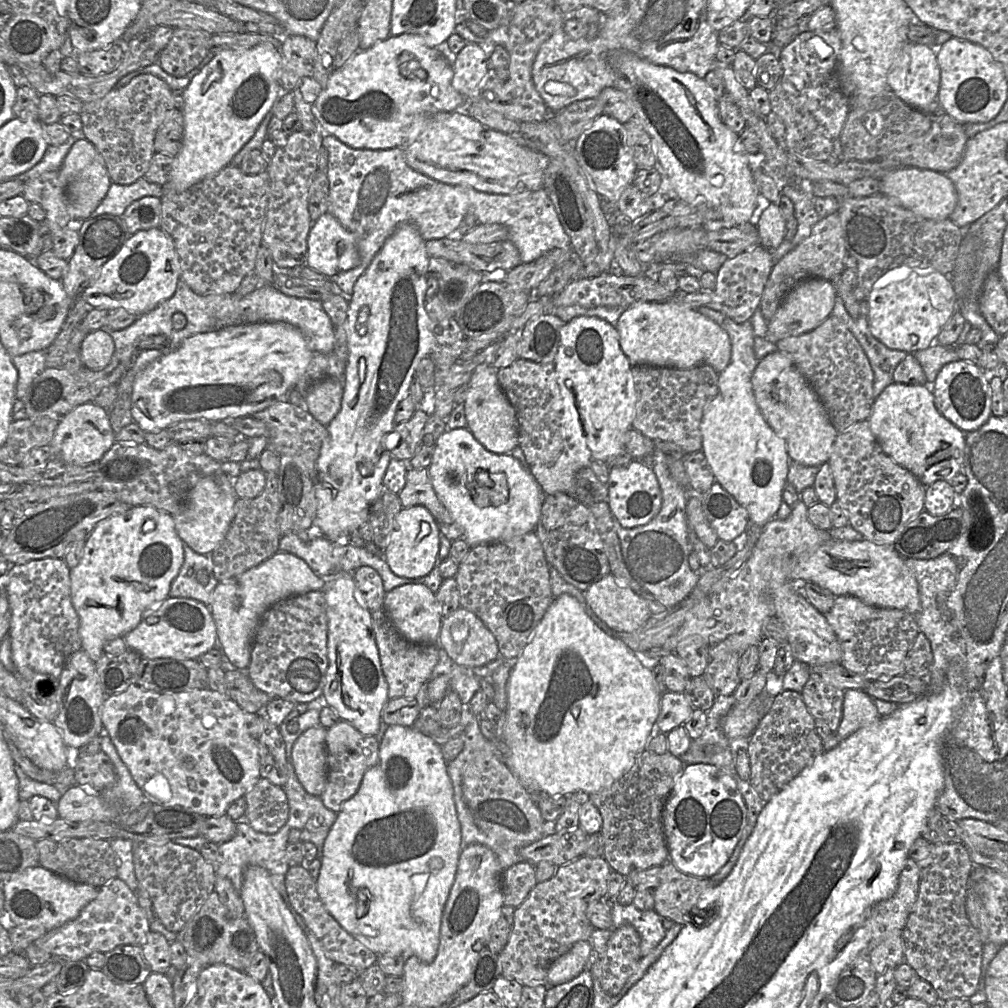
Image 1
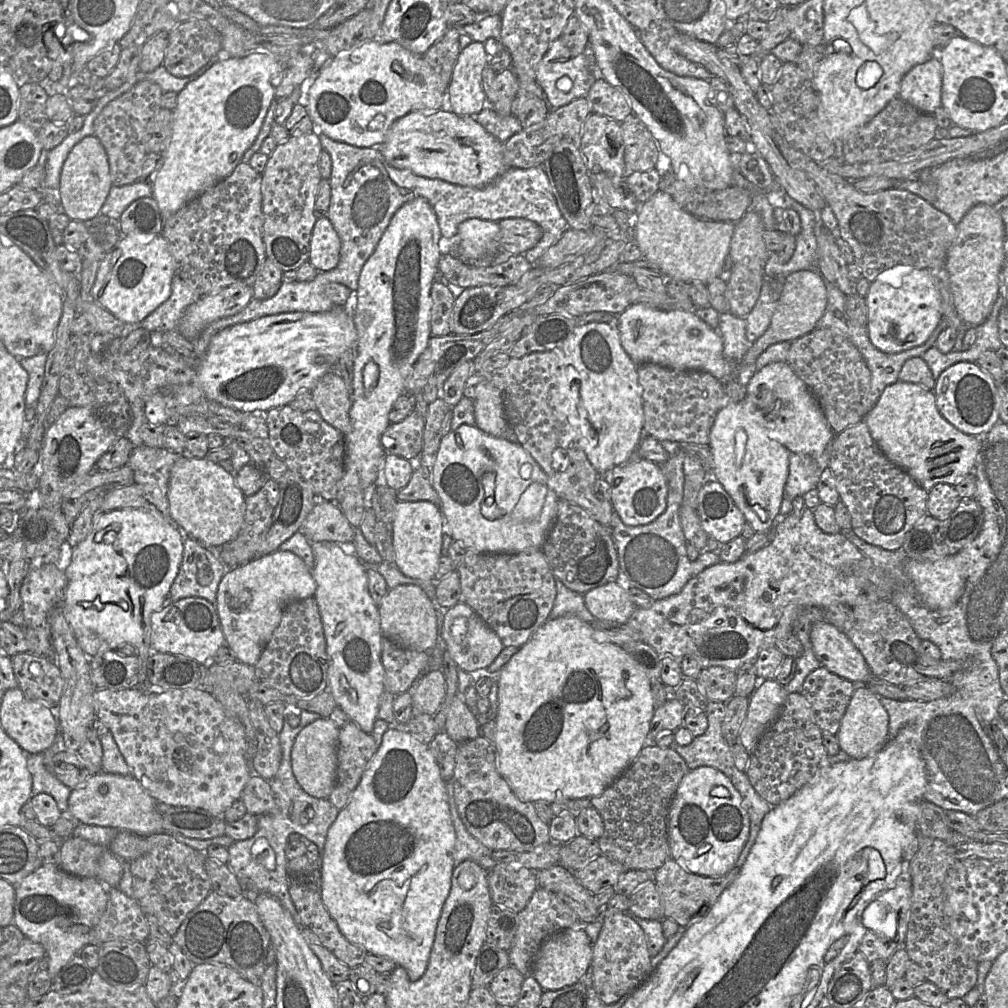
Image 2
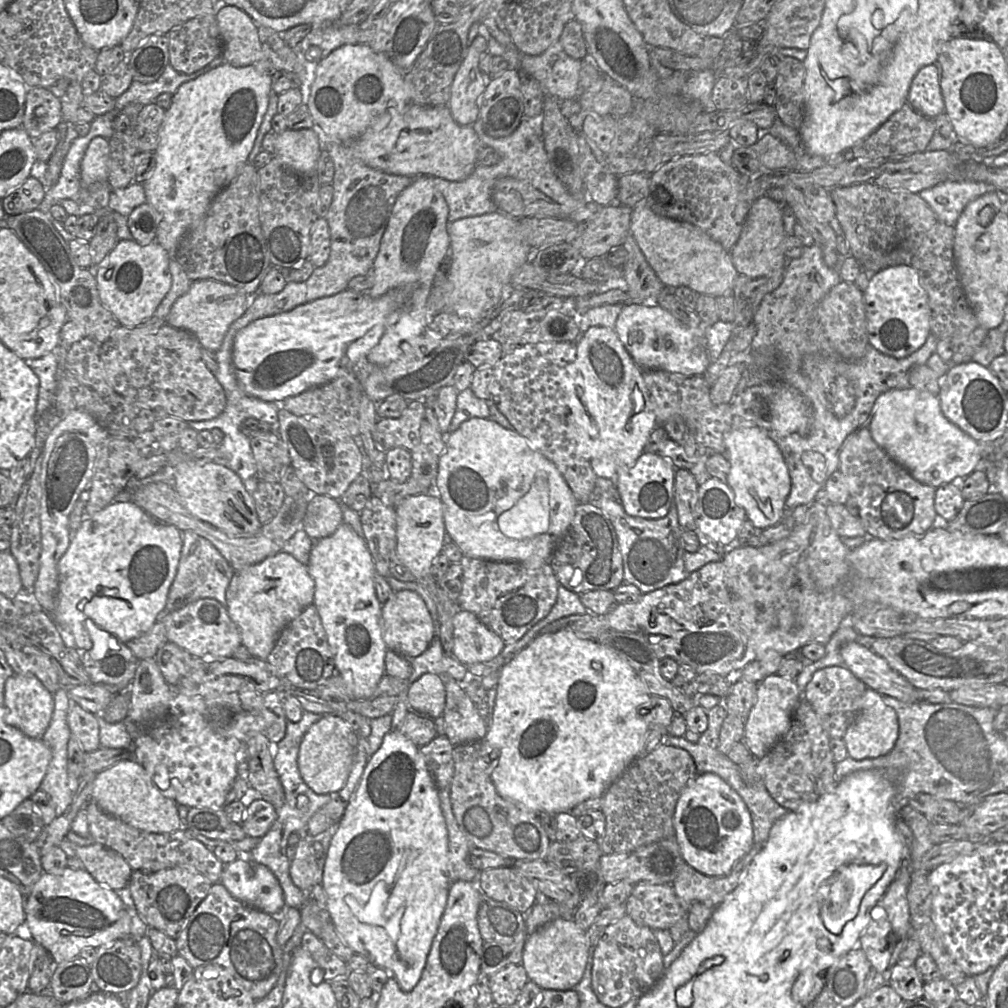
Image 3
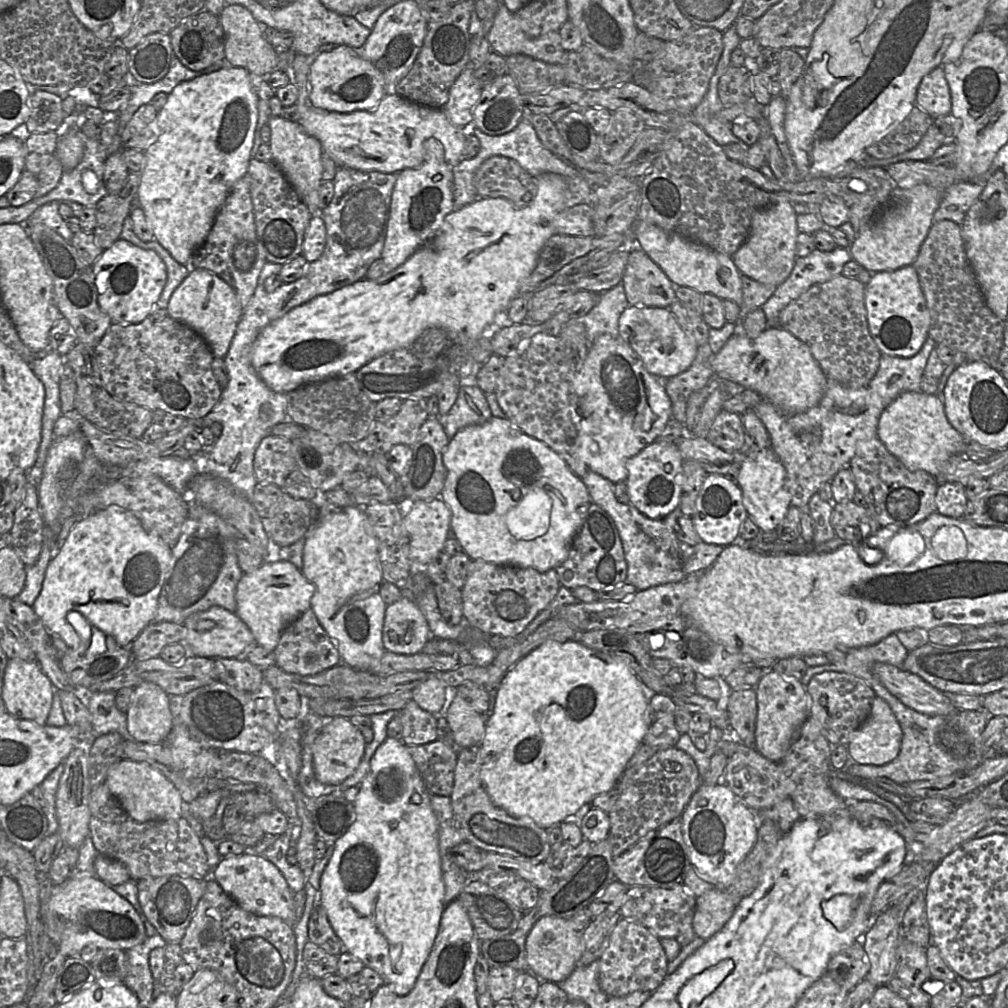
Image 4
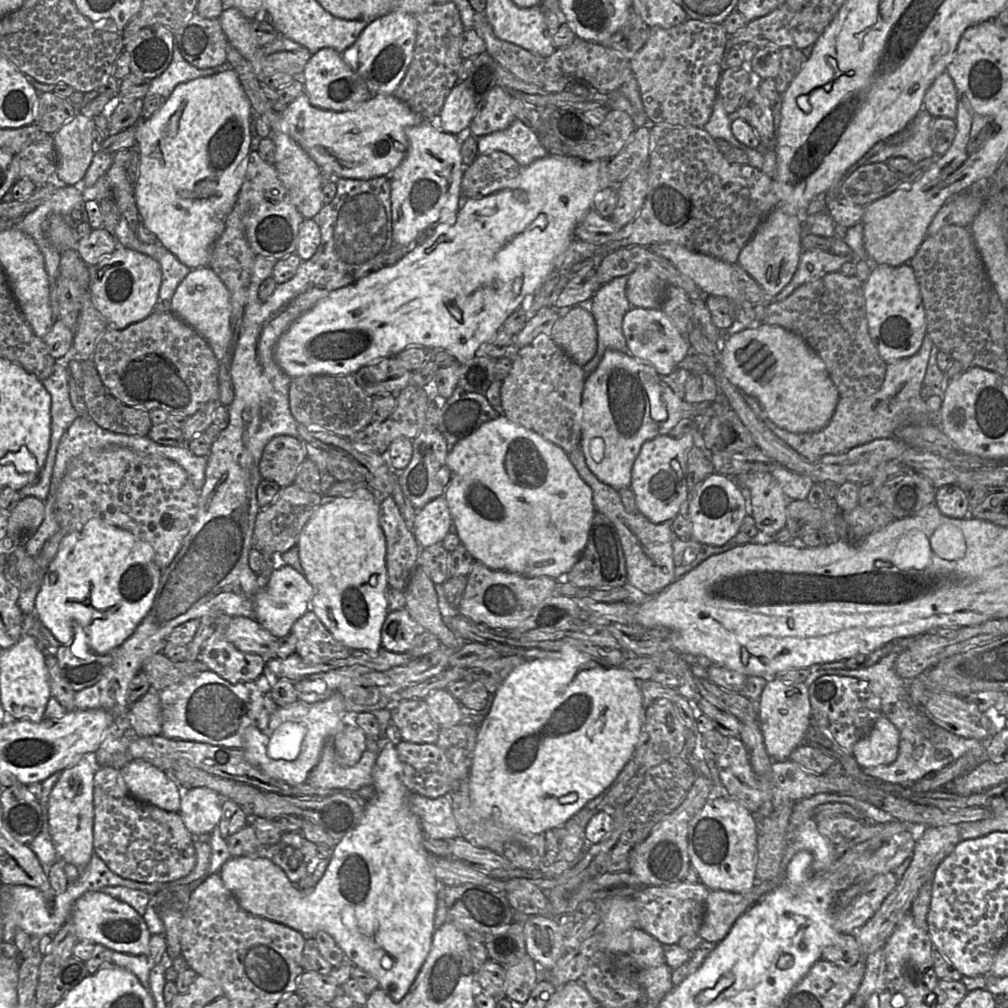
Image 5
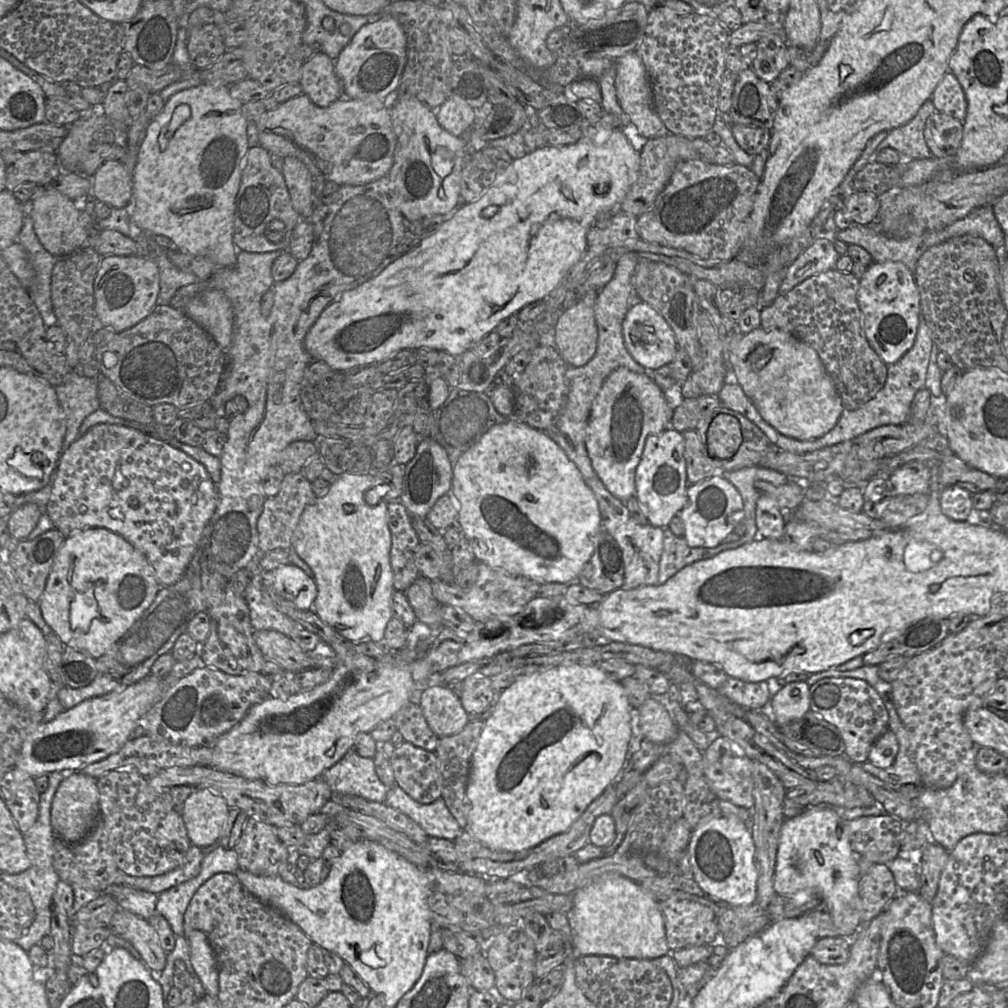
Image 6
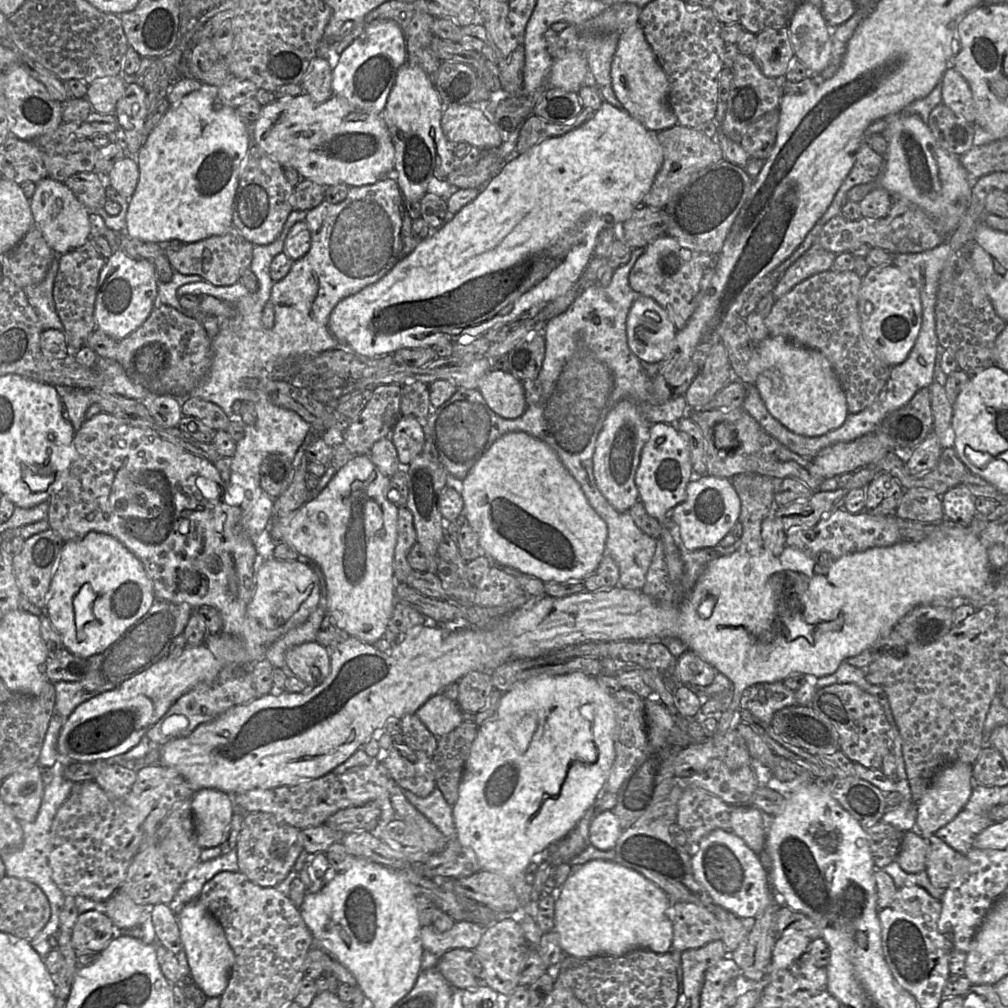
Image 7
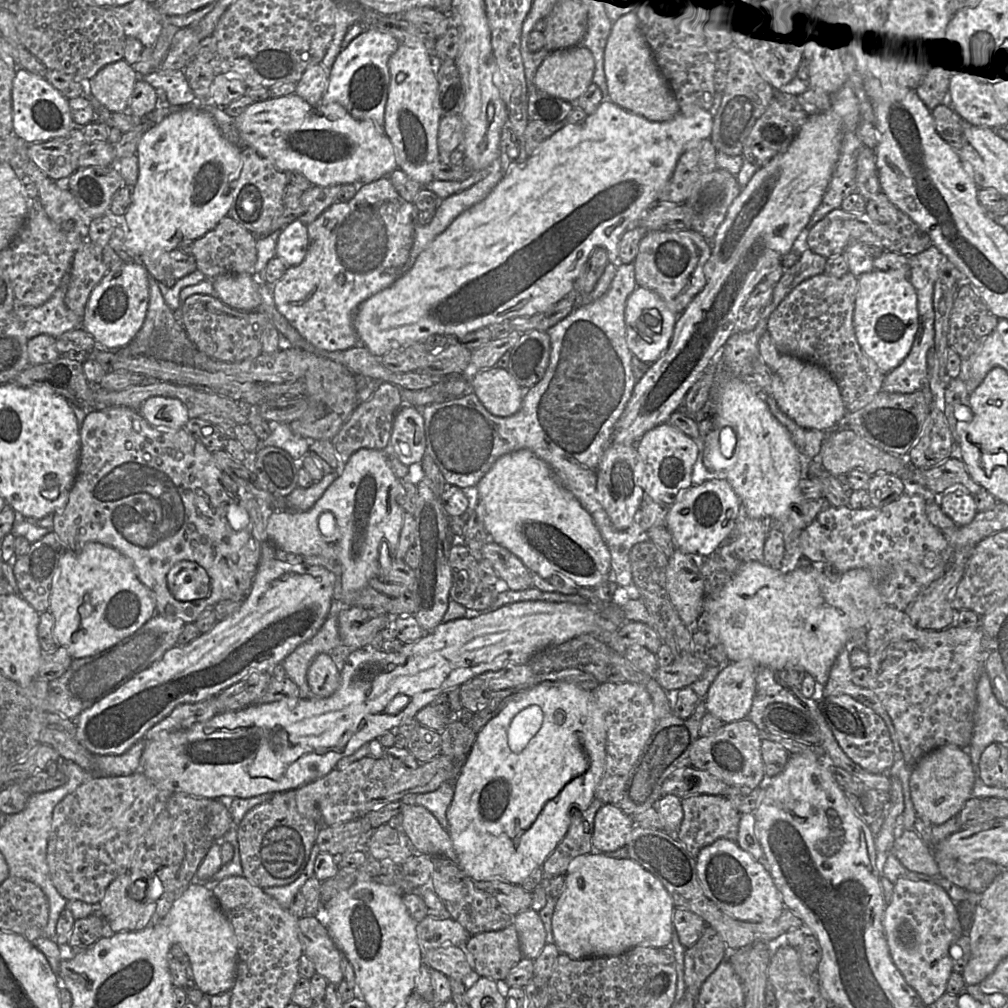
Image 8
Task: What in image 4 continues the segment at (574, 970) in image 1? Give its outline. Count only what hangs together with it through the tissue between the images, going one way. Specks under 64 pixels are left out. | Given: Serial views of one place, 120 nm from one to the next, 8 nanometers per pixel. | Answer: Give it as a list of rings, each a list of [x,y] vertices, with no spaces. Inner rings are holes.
[[[554,916],[541,917],[526,938],[525,953],[528,969],[539,979],[552,983],[566,979],[575,970],[582,951],[581,932],[570,926],[569,919]]]

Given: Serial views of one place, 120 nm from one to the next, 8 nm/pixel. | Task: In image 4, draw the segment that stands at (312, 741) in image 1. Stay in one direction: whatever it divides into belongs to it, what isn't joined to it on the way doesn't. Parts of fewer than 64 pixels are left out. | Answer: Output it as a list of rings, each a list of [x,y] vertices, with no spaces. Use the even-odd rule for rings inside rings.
[[[336,717],[327,720],[316,737],[312,749],[316,779],[322,784],[341,784],[358,767],[364,755],[365,745],[362,733],[352,725],[349,719]]]

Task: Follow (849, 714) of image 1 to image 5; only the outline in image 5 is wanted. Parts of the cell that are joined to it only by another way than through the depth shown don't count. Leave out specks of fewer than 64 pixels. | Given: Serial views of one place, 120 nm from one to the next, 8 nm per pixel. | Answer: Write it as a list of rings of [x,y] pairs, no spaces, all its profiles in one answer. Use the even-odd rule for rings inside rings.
[[[882,714],[869,734],[854,745],[853,755],[862,768],[889,765],[899,755],[899,744],[899,731]]]

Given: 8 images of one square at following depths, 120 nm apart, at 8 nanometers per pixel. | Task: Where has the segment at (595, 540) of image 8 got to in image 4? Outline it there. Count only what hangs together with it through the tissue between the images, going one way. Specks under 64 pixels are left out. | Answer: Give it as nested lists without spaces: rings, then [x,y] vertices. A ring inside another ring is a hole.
[[[492,416],[484,423],[470,425],[458,431],[456,435],[450,439],[442,458],[446,468],[446,480],[443,490],[440,493],[441,499],[443,499],[450,510],[450,526],[455,533],[455,537],[462,546],[463,551],[471,560],[483,560],[497,565],[534,568],[540,572],[555,569],[566,560],[571,543],[581,527],[583,514],[592,502],[587,487],[582,479],[575,475],[568,467],[567,463],[549,446],[525,434],[508,418],[503,419]]]

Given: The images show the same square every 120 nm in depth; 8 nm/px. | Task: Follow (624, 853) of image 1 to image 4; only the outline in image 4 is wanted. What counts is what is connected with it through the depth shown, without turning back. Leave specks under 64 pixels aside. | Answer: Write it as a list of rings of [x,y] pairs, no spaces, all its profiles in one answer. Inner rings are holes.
[[[672,747],[655,751],[640,767],[625,769],[617,785],[618,799],[608,813],[608,840],[613,858],[619,857],[648,832],[681,816],[691,796],[701,784],[697,766],[685,752]]]

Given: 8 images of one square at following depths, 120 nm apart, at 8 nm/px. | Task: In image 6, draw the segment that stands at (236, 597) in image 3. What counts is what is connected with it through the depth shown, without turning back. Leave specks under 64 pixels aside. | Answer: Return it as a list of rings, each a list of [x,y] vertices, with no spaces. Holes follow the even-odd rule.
[[[293,564],[266,571],[263,580],[267,590],[275,590],[300,610],[310,609],[317,596],[314,579]]]

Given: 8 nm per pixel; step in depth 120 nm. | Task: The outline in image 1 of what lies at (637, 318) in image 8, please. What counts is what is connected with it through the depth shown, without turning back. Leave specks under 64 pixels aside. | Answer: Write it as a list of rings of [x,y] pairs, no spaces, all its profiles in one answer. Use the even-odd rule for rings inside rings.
[[[637,302],[621,314],[616,329],[620,347],[632,366],[689,369],[710,365],[719,374],[731,360],[729,335],[721,325],[702,315],[697,308],[674,302]]]

